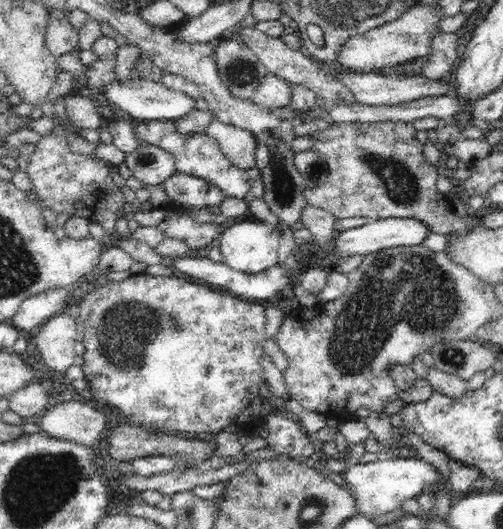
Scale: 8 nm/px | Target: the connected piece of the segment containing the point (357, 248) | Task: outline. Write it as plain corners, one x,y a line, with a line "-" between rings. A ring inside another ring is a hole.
389,218
340,232
334,242
334,256
347,258
354,254
363,256
394,246
421,245
427,233
426,224
413,218

